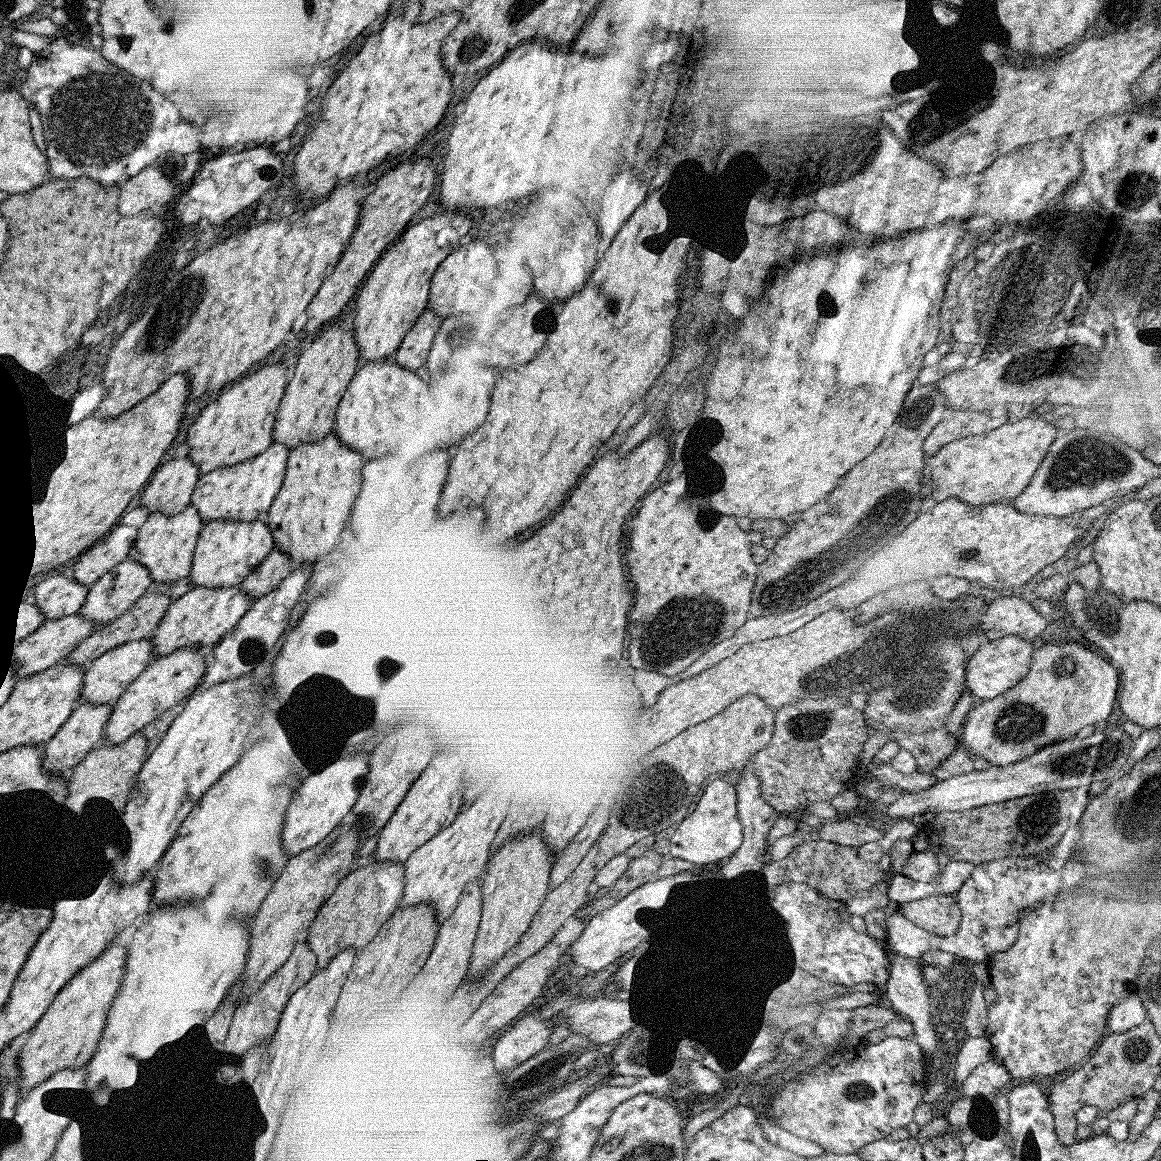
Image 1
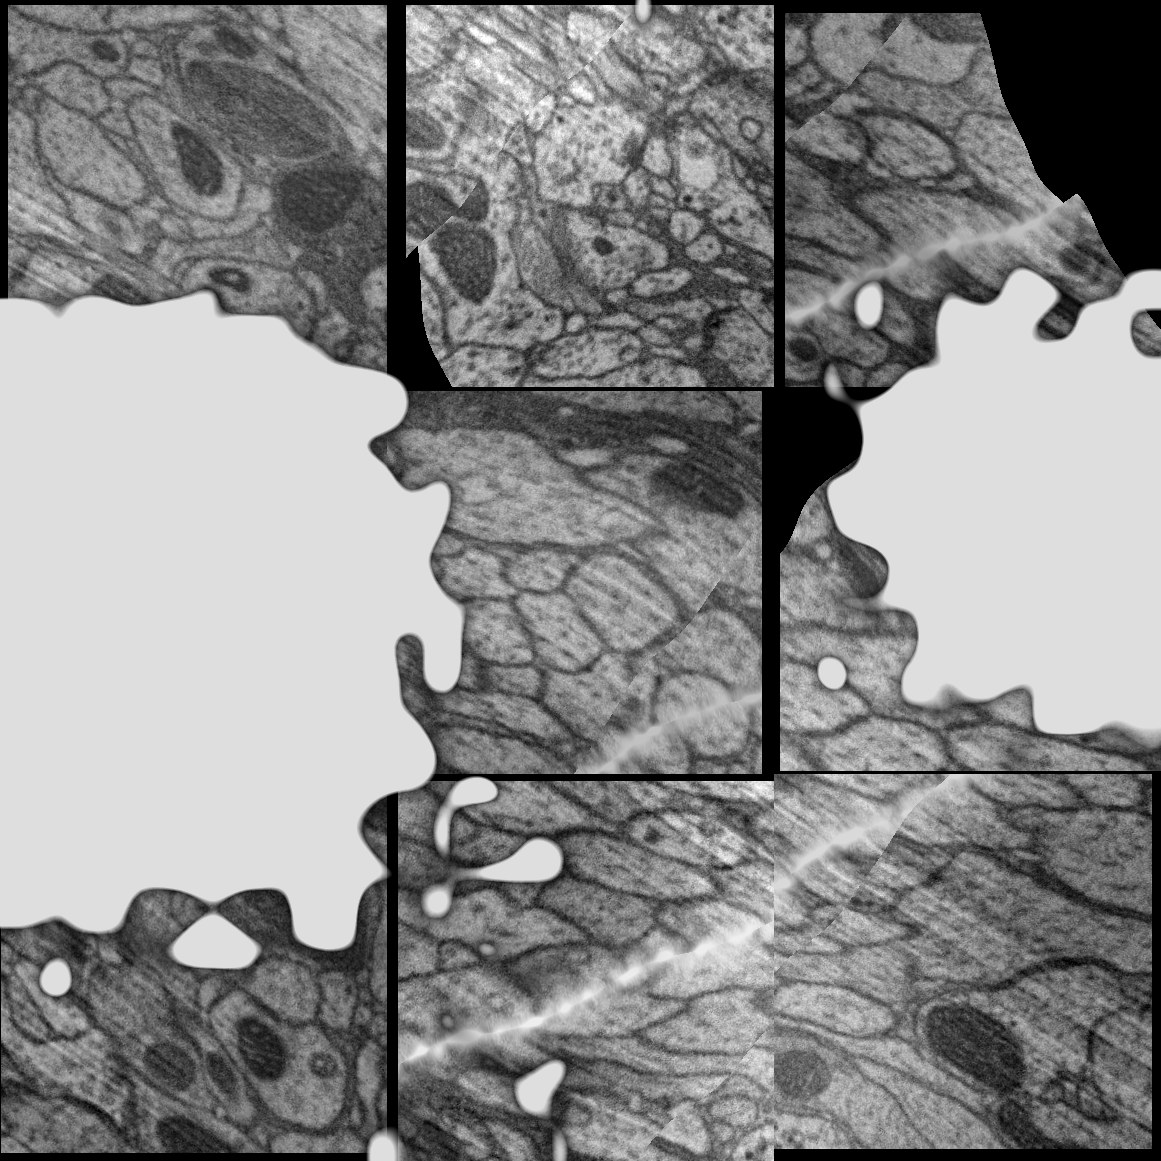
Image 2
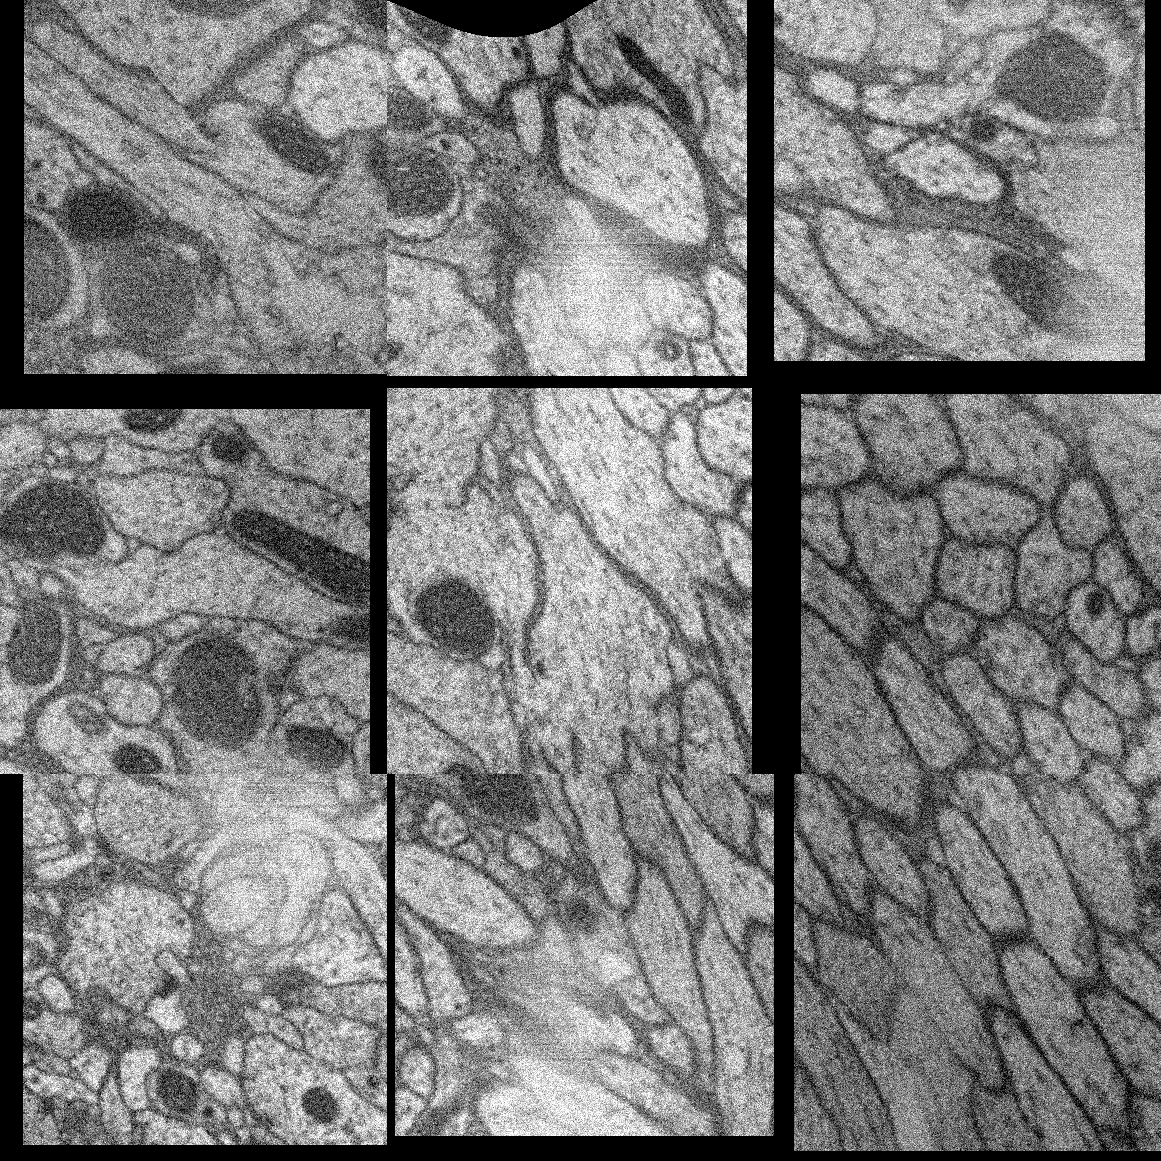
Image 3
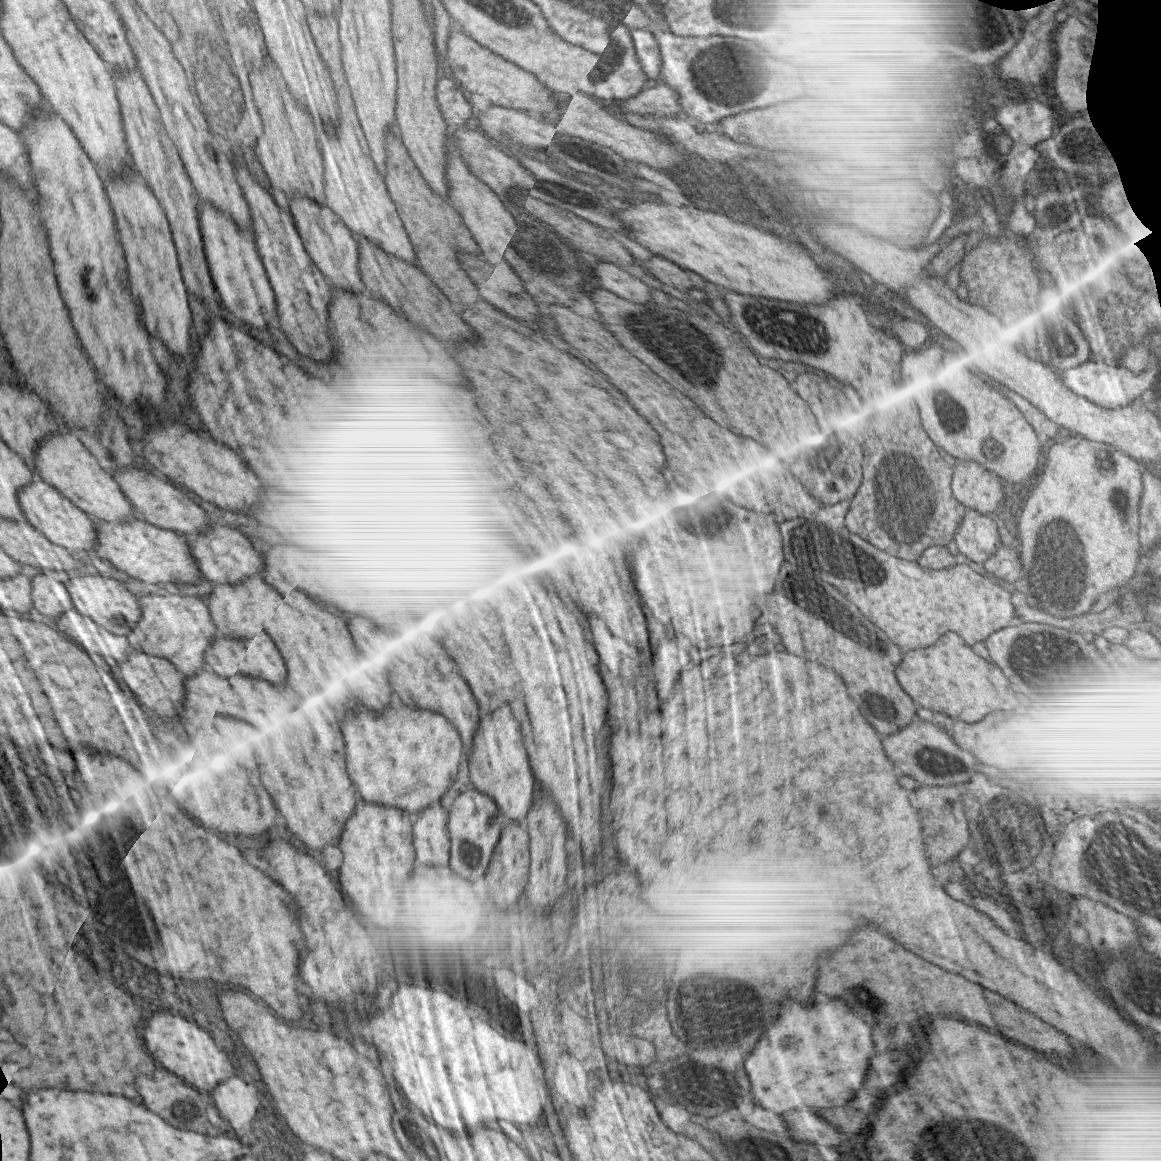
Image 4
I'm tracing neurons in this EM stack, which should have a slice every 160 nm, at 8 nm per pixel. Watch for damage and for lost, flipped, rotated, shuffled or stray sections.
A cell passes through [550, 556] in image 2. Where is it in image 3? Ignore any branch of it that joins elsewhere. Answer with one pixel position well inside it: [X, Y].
[1079, 511]

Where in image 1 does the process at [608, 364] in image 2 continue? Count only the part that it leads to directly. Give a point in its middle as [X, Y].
[940, 1156]

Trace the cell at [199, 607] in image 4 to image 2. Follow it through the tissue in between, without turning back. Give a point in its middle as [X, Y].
[475, 574]

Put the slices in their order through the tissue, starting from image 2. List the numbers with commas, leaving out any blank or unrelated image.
2, 1, 3, 4

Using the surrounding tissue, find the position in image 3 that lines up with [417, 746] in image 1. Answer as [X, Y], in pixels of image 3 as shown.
[740, 764]

